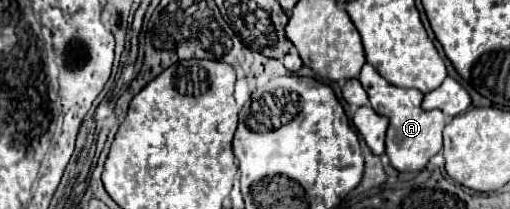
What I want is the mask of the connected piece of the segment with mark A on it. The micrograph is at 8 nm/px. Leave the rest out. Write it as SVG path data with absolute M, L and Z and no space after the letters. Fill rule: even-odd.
M370 63L362 67L358 79L370 97L372 109L390 121L386 131L386 155L390 157L390 165L398 171L422 171L428 159L442 149L442 129L446 125L446 115L440 109L424 111L420 91L402 89L388 83Z

